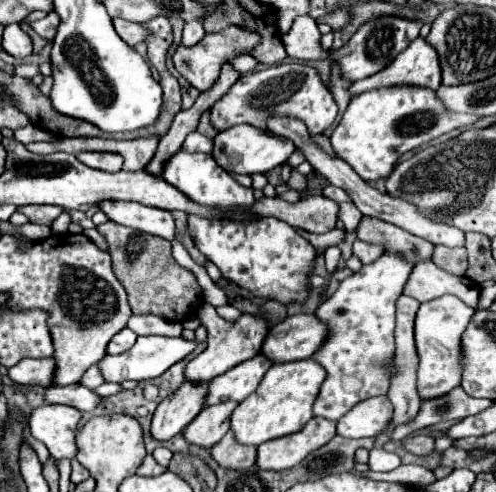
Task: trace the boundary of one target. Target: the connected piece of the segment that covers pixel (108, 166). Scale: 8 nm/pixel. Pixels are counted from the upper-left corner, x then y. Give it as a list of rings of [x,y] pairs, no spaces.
[[[86,151],[86,153],[80,153],[78,159],[92,167],[92,169],[100,169],[100,171],[120,171],[122,169],[122,155],[118,153],[98,153],[98,151]]]

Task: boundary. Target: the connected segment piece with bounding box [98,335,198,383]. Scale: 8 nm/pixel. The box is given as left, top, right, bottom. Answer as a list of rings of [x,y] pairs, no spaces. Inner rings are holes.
[[[152,335],[152,337],[138,337],[136,345],[120,355],[106,355],[98,367],[106,381],[120,383],[126,379],[134,381],[148,381],[160,377],[166,369],[170,369],[174,363],[182,361],[186,355],[190,355],[196,349],[198,341],[186,341],[184,337],[164,337],[164,335]]]

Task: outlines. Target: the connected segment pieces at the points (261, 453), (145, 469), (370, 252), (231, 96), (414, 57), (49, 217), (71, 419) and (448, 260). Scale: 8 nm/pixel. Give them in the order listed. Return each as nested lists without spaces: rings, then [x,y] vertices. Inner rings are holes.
[[[312,417],[298,435],[286,435],[286,439],[270,439],[258,447],[258,467],[284,471],[298,465],[314,449],[326,445],[336,435],[336,421]]]
[[[146,455],[146,459],[142,461],[142,465],[138,469],[138,475],[160,475],[162,471],[166,471],[166,467],[158,465],[152,455]]]
[[[360,239],[354,241],[354,255],[358,255],[362,259],[362,263],[372,263],[382,253],[384,253],[382,245],[372,245],[372,243],[366,243],[366,241],[360,241]]]
[[[280,63],[280,65],[266,67],[262,71],[256,71],[248,77],[240,77],[232,85],[232,89],[210,109],[212,125],[218,131],[230,129],[232,125],[240,125],[240,123],[250,123],[254,127],[266,129],[264,121],[268,115],[298,117],[308,125],[310,135],[316,135],[332,127],[338,115],[338,107],[330,89],[322,83],[314,67],[304,63]]]
[[[416,37],[390,65],[362,81],[356,81],[350,91],[352,95],[358,95],[390,85],[422,85],[438,89],[440,77],[442,69],[438,63],[438,53],[430,47],[430,43],[426,43],[424,37]]]
[[[26,205],[26,207],[18,207],[20,213],[24,213],[32,223],[38,225],[52,225],[52,221],[64,211],[62,207],[54,207],[54,205]]]
[[[42,405],[30,413],[28,423],[30,423],[32,435],[48,447],[48,451],[54,459],[74,459],[76,457],[76,441],[74,439],[76,439],[80,417],[82,417],[82,413],[68,405]]]
[[[434,247],[434,255],[432,255],[432,263],[436,263],[440,269],[454,273],[454,275],[464,275],[468,269],[468,257],[466,257],[466,249],[458,247],[458,249],[450,249],[450,247]]]

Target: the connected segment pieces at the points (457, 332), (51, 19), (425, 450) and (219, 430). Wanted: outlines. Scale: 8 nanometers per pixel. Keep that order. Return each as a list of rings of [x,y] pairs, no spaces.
[[[454,295],[422,303],[416,315],[416,347],[418,347],[418,393],[420,399],[436,399],[448,395],[462,381],[462,331],[468,327],[474,309]]]
[[[52,11],[52,13],[48,13],[44,19],[32,21],[30,27],[32,27],[40,37],[52,41],[54,35],[56,35],[56,27],[58,27],[58,15],[54,15],[54,11]]]
[[[430,435],[404,439],[404,447],[414,455],[430,455],[430,453],[434,453],[434,439]]]
[[[216,403],[200,411],[200,415],[184,429],[184,437],[202,447],[214,447],[230,429],[230,415],[238,403]]]

